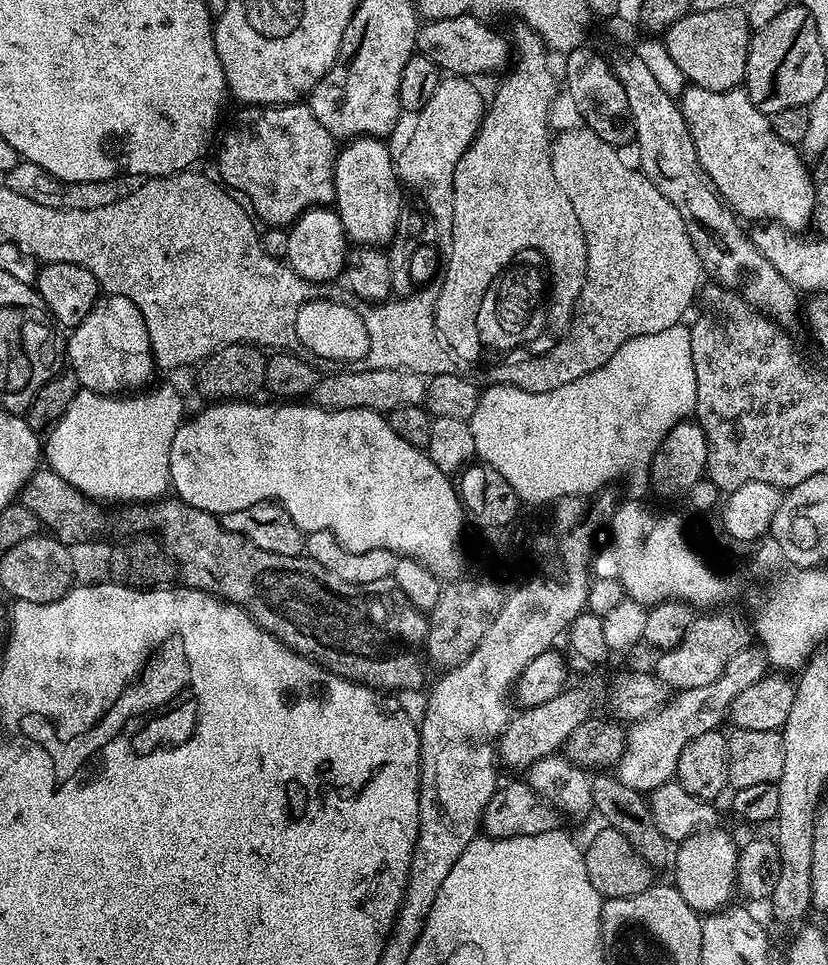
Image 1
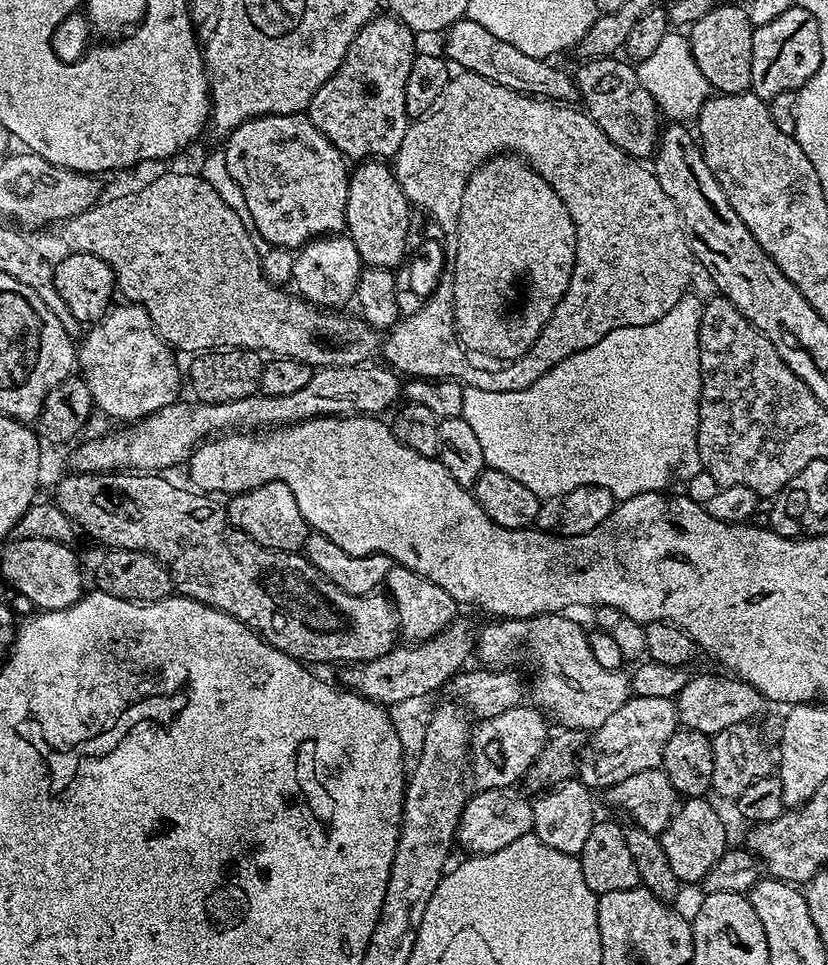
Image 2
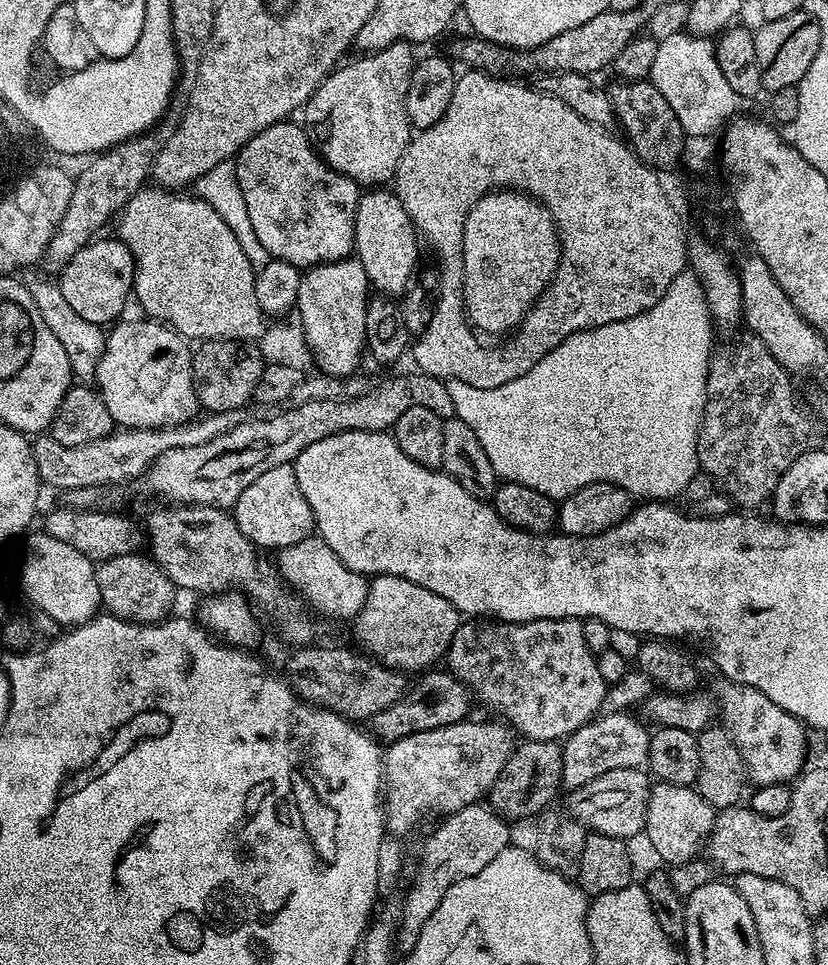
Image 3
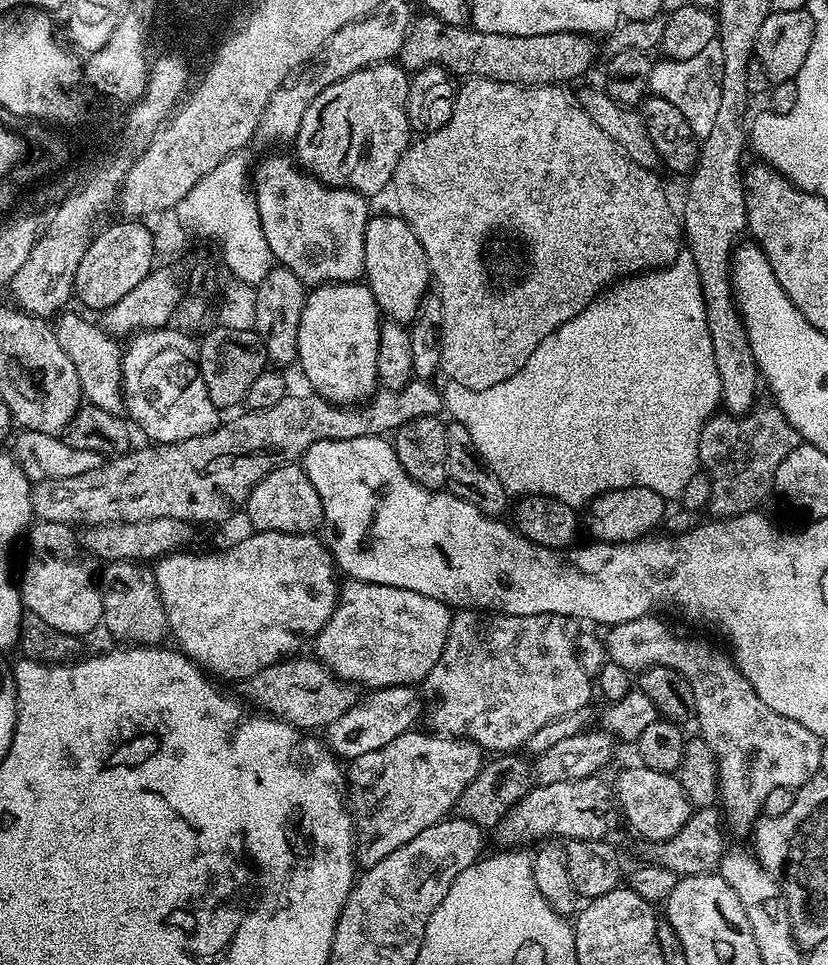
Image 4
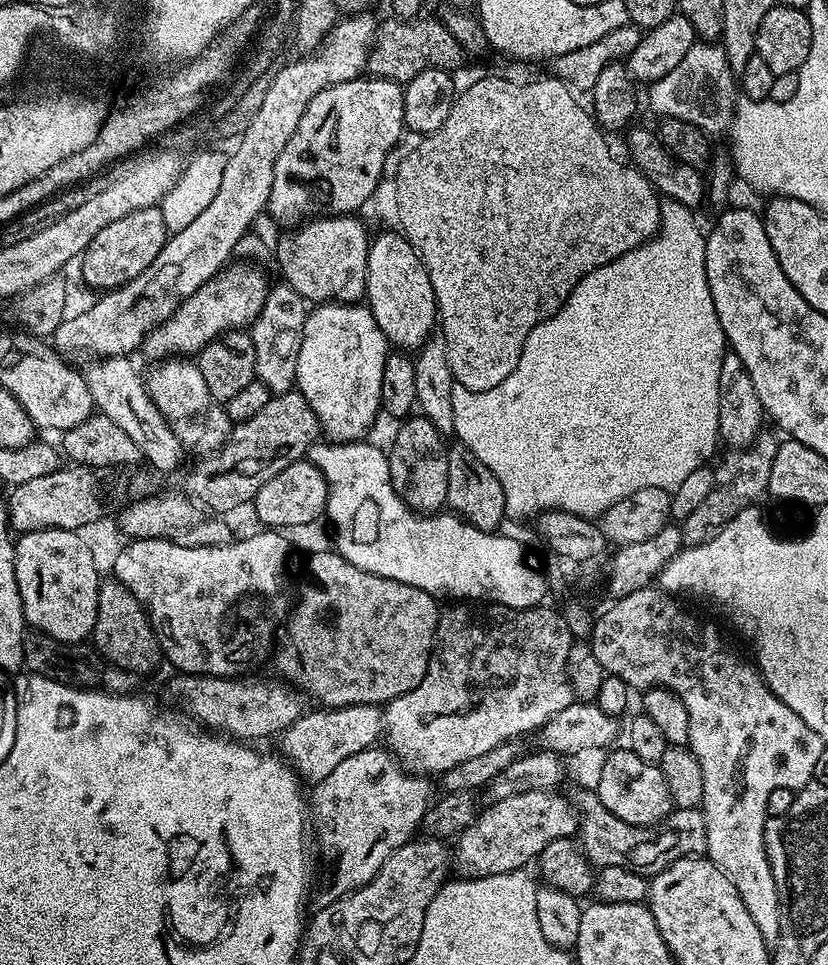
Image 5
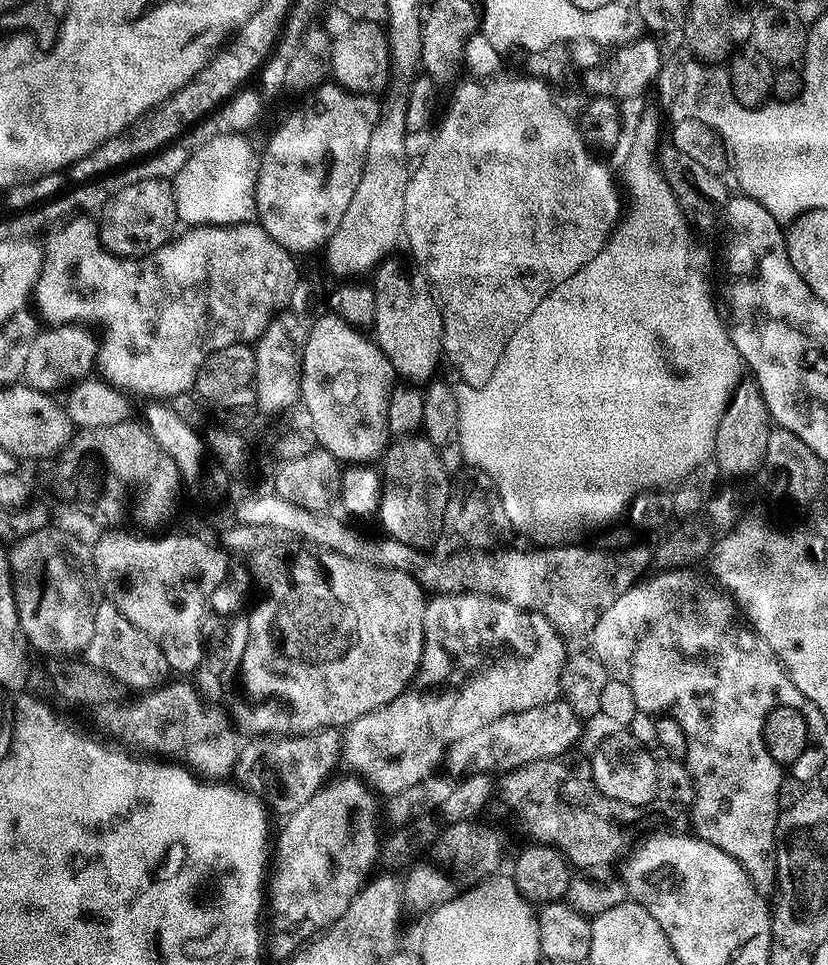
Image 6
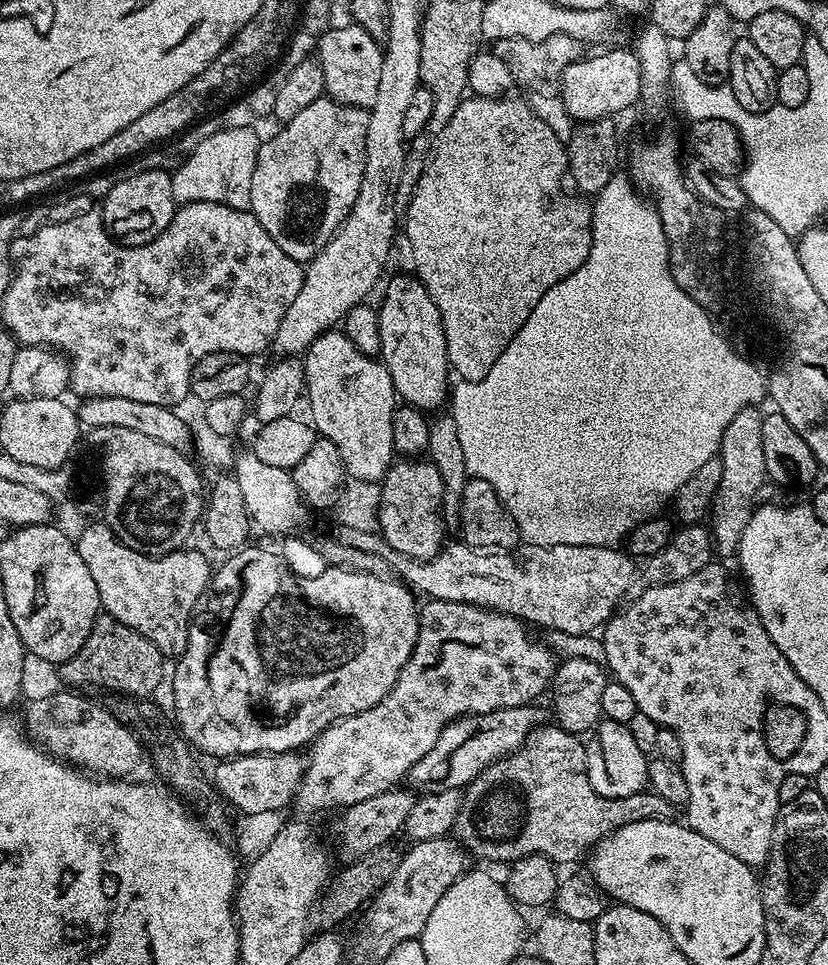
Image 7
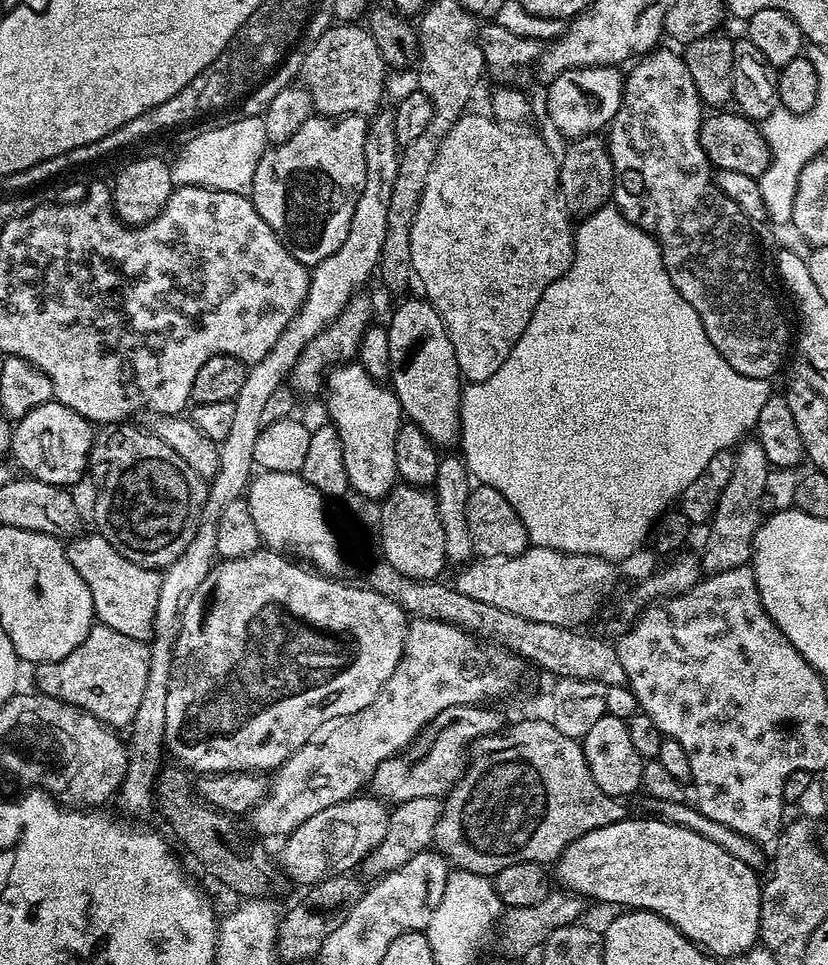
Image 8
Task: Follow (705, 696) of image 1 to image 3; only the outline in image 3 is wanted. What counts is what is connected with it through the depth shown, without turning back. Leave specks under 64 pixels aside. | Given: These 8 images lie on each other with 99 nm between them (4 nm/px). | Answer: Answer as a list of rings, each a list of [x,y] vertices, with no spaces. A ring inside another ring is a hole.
[[[615,712],[609,716],[597,715],[589,722],[589,724],[584,724],[578,731],[572,733],[571,736],[567,737],[567,739],[563,741],[562,747],[564,749],[564,753],[562,754],[562,784],[565,789],[571,790],[578,786],[582,786],[586,782],[590,782],[594,778],[598,778],[598,774],[606,774],[606,770],[622,770],[623,768],[643,769],[645,765],[647,765],[648,747],[650,746],[650,728],[643,719],[637,718],[637,720],[635,720],[632,716],[635,715],[629,714],[628,712]]]

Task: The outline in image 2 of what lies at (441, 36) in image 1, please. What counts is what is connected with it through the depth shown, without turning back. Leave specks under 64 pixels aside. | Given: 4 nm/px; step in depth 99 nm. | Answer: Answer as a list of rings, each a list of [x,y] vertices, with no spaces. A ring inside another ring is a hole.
[[[467,18],[459,20],[448,29],[443,40],[443,55],[465,73],[498,82],[498,86],[506,86],[510,90],[521,92],[523,96],[535,96],[549,102],[572,102],[577,99],[576,82],[571,71],[563,72],[552,65],[555,63],[522,54],[522,50],[510,46],[510,42],[502,42],[502,38],[497,38],[490,34],[490,30],[478,26],[478,22]]]

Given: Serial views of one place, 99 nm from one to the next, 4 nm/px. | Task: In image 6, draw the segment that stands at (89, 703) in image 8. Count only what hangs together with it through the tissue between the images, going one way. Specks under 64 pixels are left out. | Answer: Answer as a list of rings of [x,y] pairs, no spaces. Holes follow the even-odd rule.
[[[100,602],[96,606],[96,617],[94,618],[94,634],[90,637],[88,647],[82,653],[83,659],[90,667],[96,667],[104,671],[106,675],[112,675],[125,689],[140,688],[136,690],[151,690],[165,683],[170,669],[166,662],[166,654],[118,606],[111,602]]]

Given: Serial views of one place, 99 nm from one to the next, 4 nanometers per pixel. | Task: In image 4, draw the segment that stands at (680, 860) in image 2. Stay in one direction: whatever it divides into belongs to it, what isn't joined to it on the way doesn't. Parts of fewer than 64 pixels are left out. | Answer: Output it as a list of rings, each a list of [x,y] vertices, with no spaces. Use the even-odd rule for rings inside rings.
[[[643,766],[628,768],[614,780],[614,799],[628,824],[647,842],[659,842],[674,838],[694,809],[682,790],[679,779],[671,772],[659,772]]]

